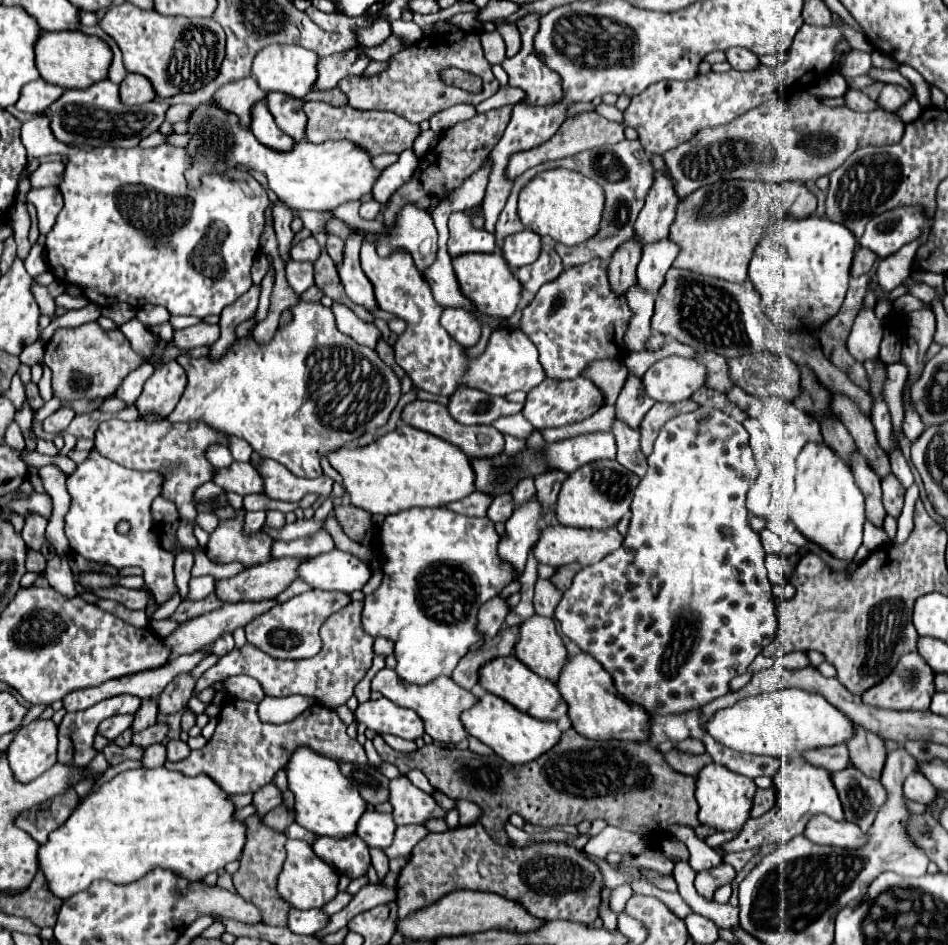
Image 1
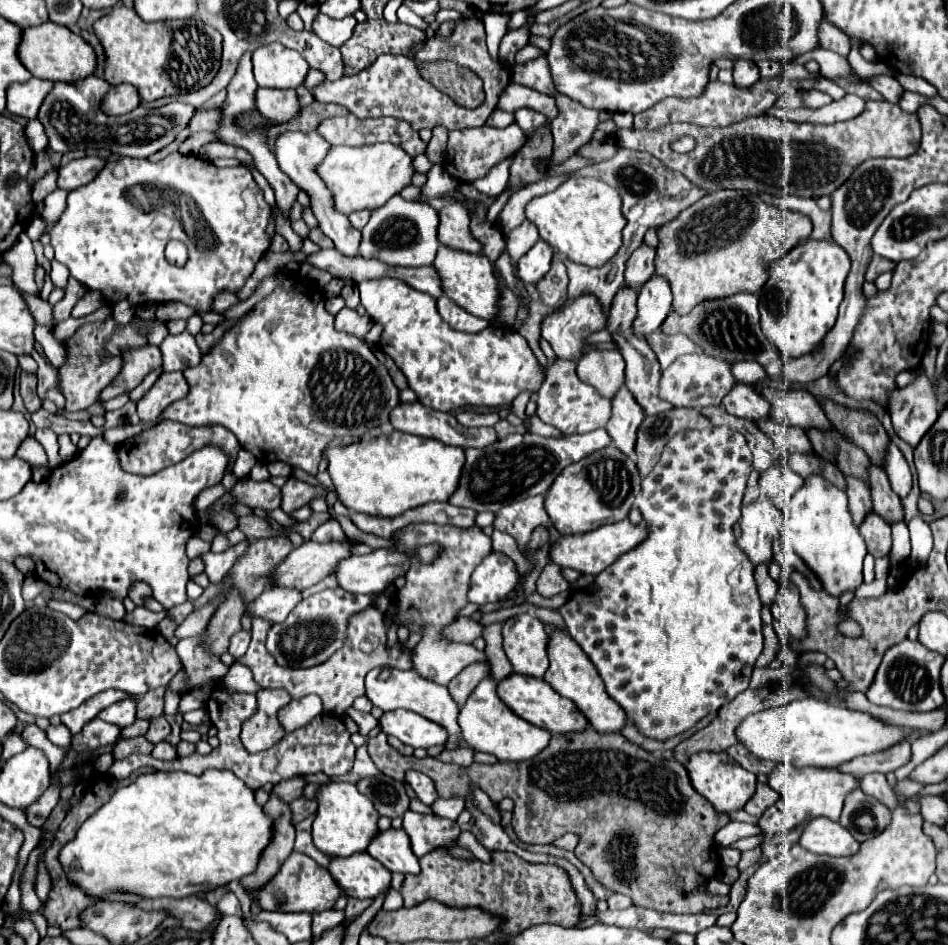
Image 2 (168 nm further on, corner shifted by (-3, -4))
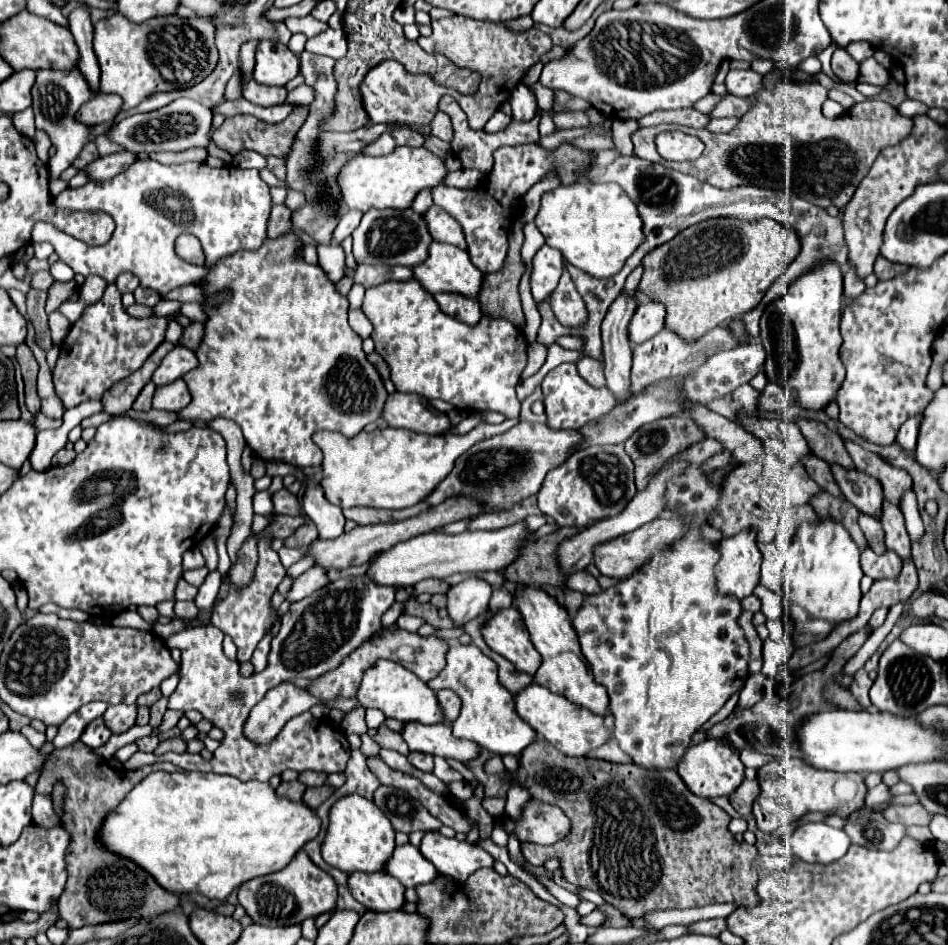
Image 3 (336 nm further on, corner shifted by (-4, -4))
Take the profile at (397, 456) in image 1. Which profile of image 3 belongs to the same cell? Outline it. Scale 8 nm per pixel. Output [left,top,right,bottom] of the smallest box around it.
[313,418,521,510]

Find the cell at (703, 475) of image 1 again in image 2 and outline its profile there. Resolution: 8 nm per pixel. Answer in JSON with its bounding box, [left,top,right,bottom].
[558,426,764,740]

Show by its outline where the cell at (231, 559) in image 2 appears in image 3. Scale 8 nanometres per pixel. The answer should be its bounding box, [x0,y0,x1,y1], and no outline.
[195,572,221,612]

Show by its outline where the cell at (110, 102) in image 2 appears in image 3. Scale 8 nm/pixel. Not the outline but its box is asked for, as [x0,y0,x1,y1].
[77,94,121,124]

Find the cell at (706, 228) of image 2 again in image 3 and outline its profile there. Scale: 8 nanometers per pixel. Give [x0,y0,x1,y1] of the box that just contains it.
[637,218,801,342]

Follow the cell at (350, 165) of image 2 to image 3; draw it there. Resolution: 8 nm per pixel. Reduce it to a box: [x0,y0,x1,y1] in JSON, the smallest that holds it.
[339,146,447,212]

